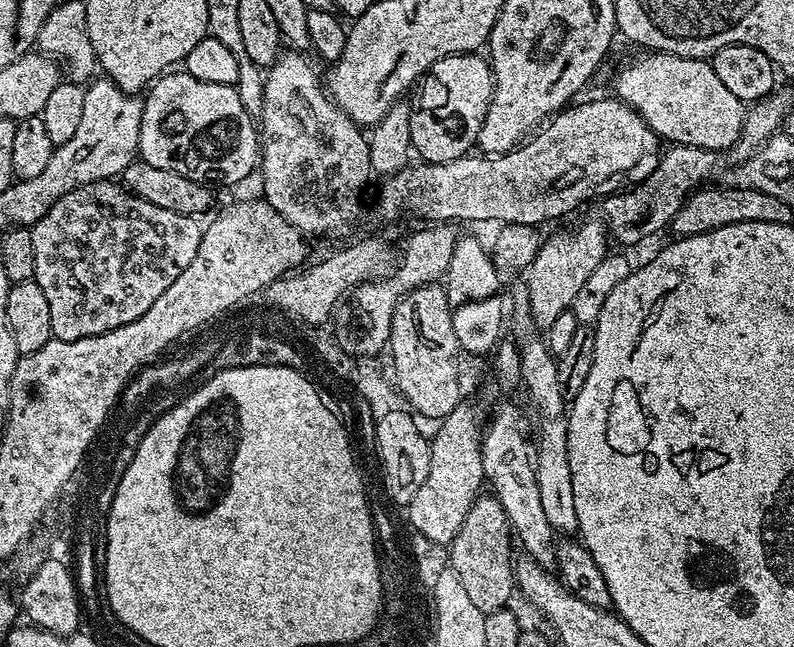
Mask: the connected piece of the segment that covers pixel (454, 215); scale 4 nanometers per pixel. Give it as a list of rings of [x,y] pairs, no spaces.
[[[612,96],[580,103],[558,112],[538,133],[510,152],[469,154],[454,158],[448,164],[420,162],[417,168],[407,166],[389,175],[380,188],[381,210],[388,216],[396,216],[403,208],[413,208],[428,222],[498,220],[506,224],[540,226],[540,223],[558,218],[590,199],[614,176],[622,176],[626,186],[638,185],[649,177],[660,161],[662,144],[645,120],[628,104]]]

